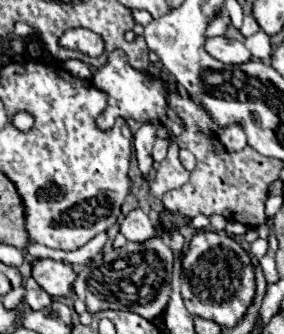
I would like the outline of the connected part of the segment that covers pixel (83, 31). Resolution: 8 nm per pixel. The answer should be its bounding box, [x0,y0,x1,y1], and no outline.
[60,28,104,58]

